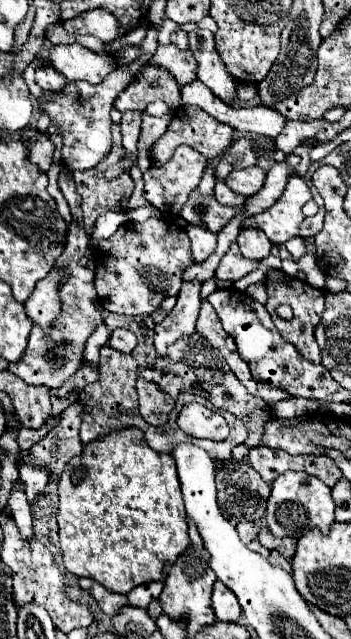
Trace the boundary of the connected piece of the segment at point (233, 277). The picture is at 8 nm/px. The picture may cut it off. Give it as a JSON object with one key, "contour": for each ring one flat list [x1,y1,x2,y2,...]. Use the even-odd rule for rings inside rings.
{"contour":[[234,242,234,244,230,246,230,250,226,252,226,256,220,260,214,276,216,276,218,280,236,282,236,280,240,280,242,276,246,276,248,272,252,272,256,266,258,266,258,262,246,260,246,258,240,254,238,244]]}

